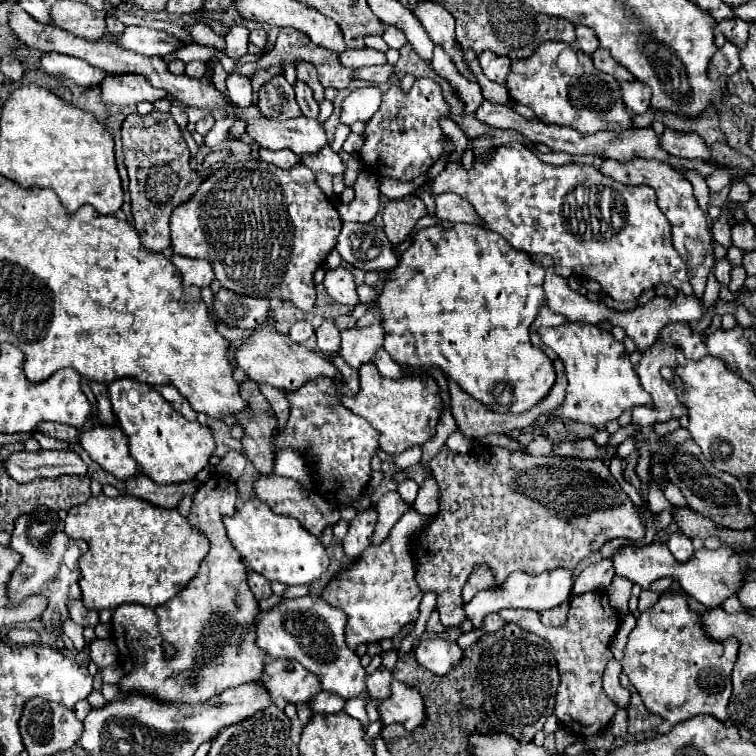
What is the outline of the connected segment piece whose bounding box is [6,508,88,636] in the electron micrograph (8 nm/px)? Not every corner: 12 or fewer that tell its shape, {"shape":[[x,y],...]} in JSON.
{"shape":[[42,508],[16,518],[22,556],[6,584],[20,604],[44,596],[48,634],[62,634],[80,600],[78,558],[88,550]]}

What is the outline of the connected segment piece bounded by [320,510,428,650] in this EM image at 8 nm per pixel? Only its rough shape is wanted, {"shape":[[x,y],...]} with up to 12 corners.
{"shape":[[408,510],[322,590],[350,650],[416,622],[422,590]]}

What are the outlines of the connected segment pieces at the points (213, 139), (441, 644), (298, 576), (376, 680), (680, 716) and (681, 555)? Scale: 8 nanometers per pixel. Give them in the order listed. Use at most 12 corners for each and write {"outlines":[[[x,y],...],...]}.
{"outlines":[[[222,118],[204,136],[206,146],[218,146],[234,122]],[[420,640],[414,658],[434,674],[460,662],[456,642]],[[262,500],[224,516],[252,572],[310,584],[330,560],[296,518]],[[384,666],[368,676],[372,698],[384,700],[390,694],[392,672]],[[686,598],[638,616],[620,664],[672,726],[724,722],[736,640]],[[670,534],[666,546],[678,562],[690,560],[692,540]]]}

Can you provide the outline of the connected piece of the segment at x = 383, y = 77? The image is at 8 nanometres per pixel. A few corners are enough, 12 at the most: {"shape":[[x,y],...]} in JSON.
{"shape":[[394,66],[358,68],[356,78],[372,84],[386,82]]}

